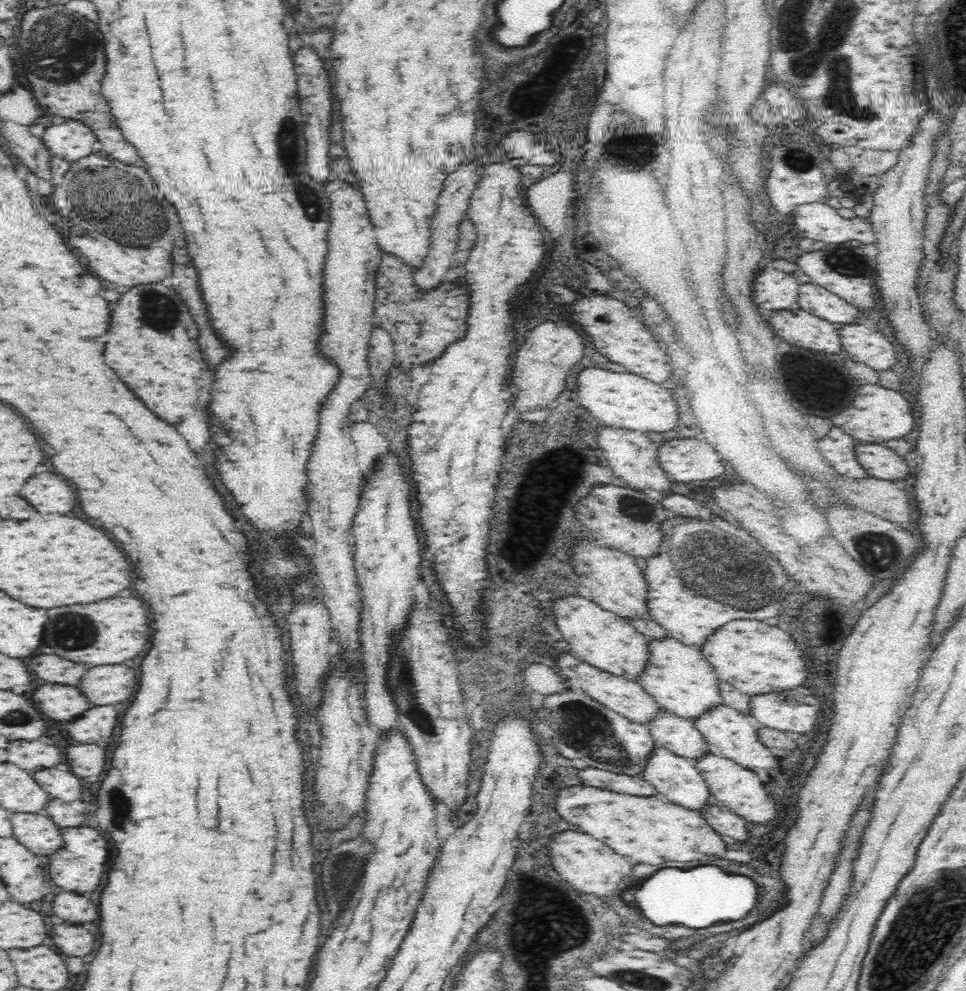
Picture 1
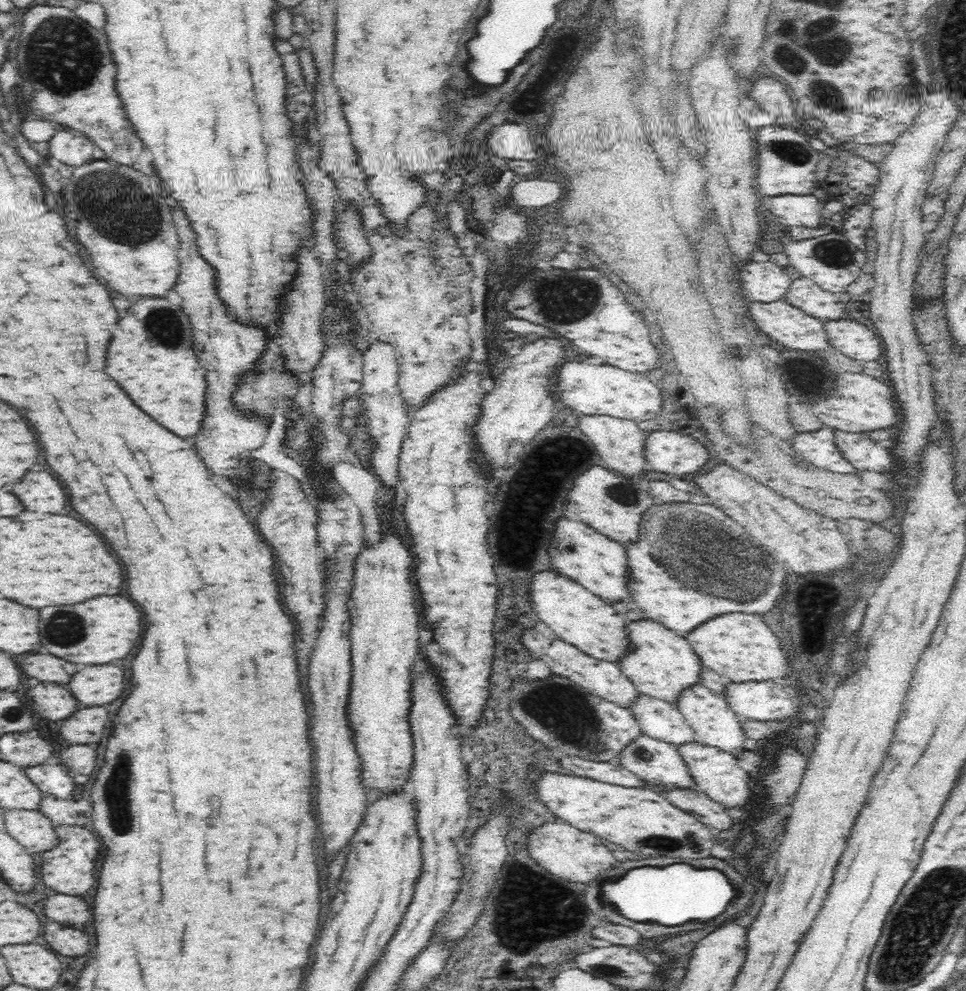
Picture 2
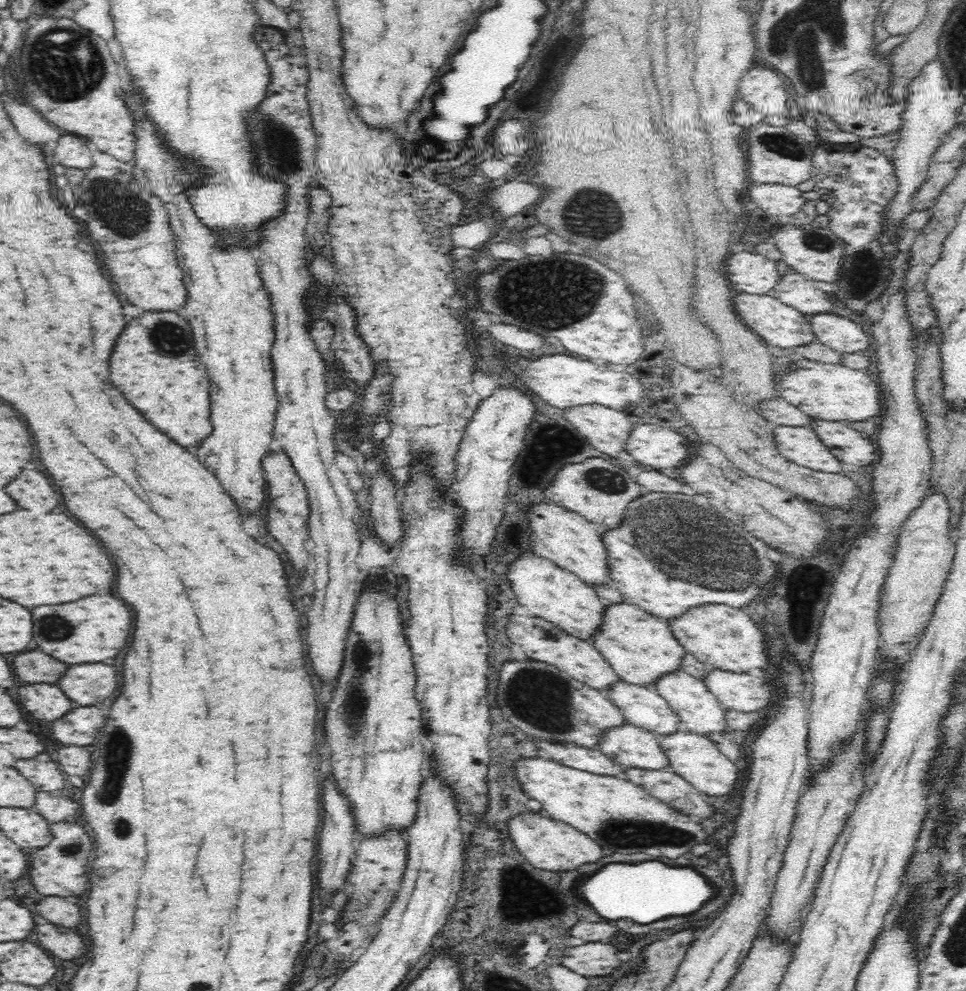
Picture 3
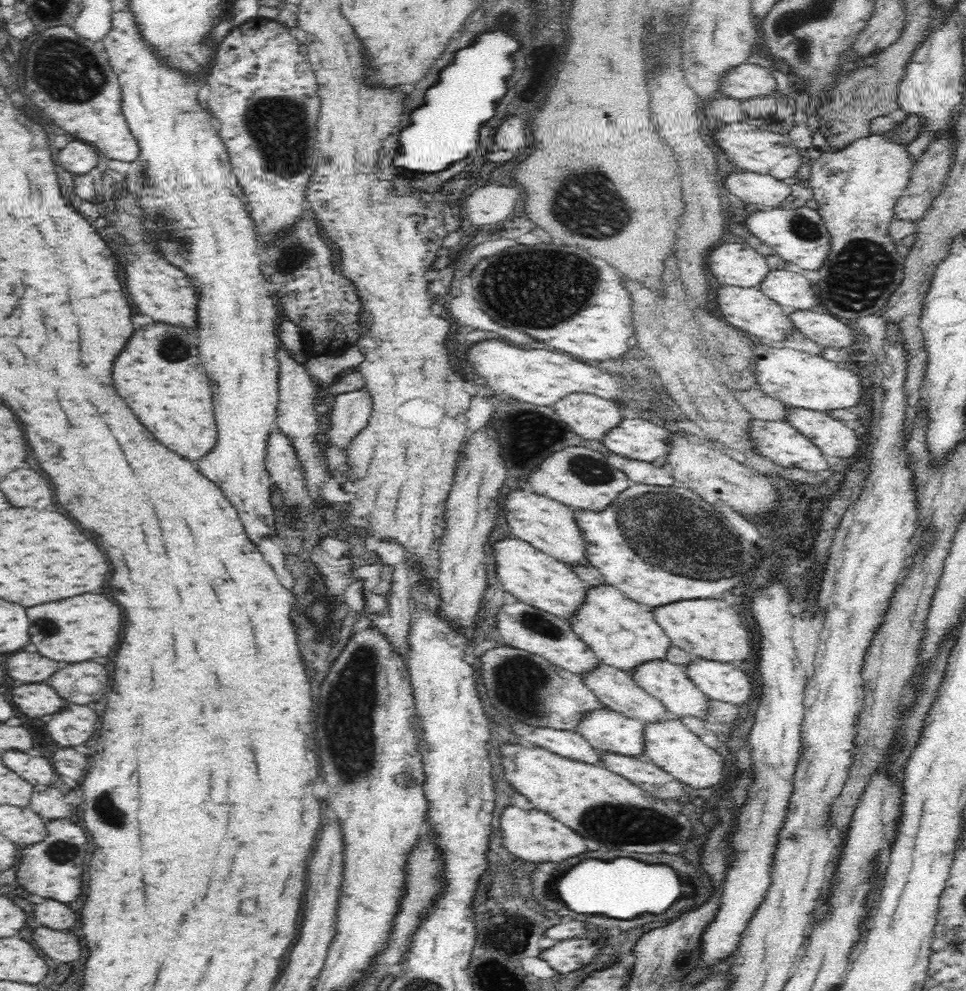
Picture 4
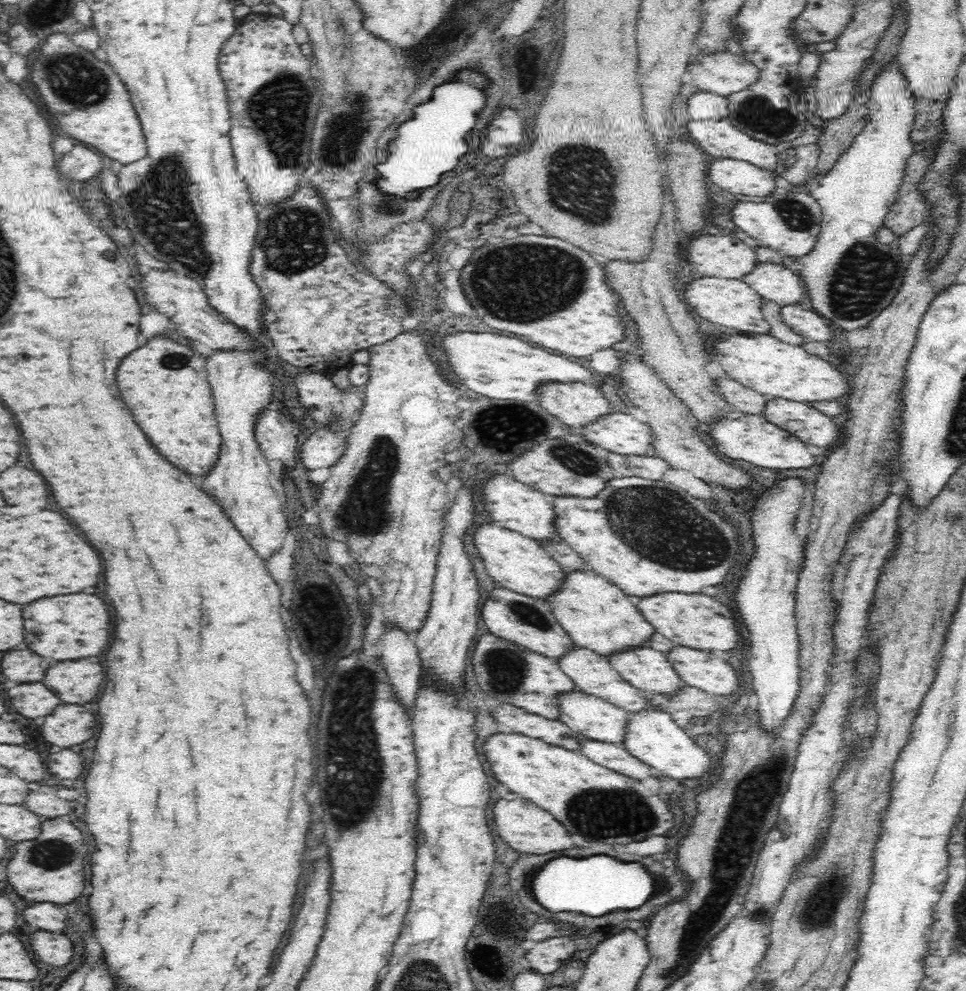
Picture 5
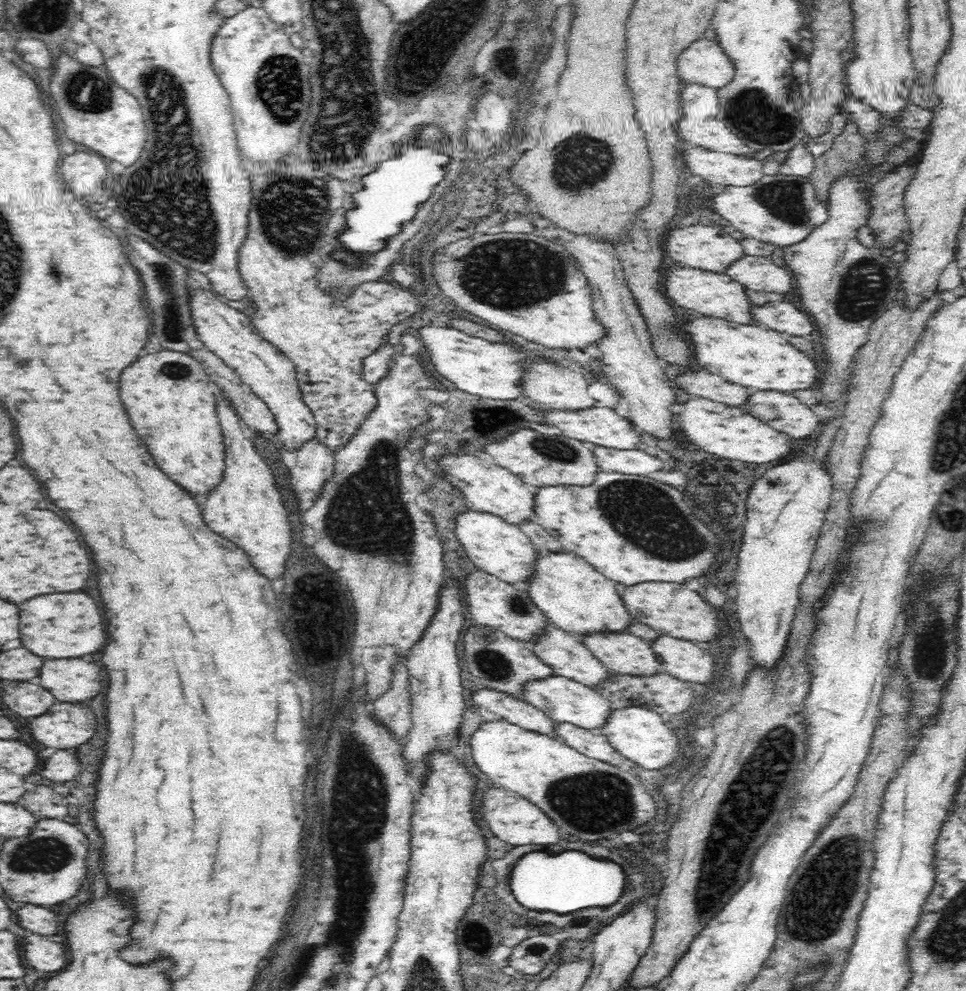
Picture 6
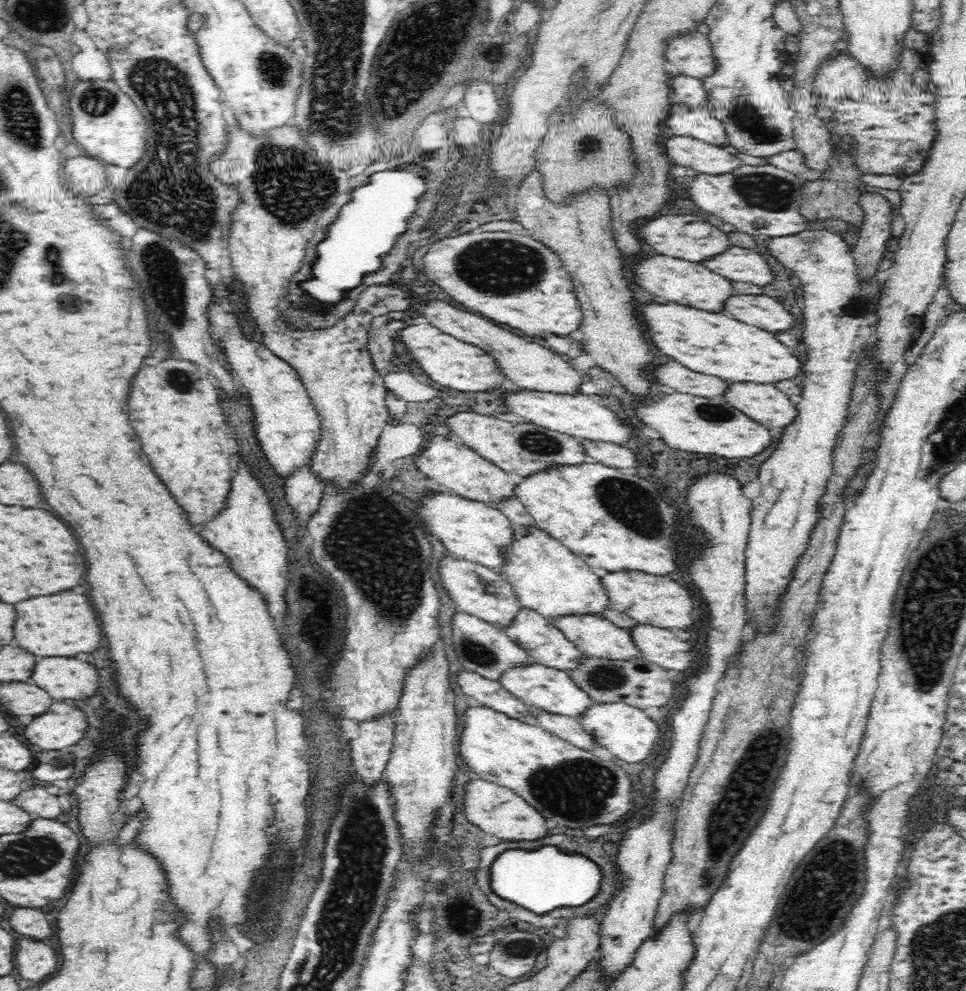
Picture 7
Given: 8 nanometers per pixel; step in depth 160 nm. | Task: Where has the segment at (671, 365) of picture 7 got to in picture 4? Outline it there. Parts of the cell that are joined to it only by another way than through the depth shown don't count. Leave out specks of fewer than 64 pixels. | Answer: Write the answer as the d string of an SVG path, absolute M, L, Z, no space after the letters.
M754 387L751 390L732 391L734 396L752 413L755 420L768 422L786 421L788 407L779 400Z

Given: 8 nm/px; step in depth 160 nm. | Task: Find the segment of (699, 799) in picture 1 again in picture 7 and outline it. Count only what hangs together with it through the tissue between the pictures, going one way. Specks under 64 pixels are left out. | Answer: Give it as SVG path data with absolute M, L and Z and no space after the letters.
M531 663L530 666L524 666L524 668L520 666L517 669L508 670L502 674L499 681L506 690L541 714L551 713L578 719L585 716L590 706L595 704L593 698L570 677L570 673L541 664Z

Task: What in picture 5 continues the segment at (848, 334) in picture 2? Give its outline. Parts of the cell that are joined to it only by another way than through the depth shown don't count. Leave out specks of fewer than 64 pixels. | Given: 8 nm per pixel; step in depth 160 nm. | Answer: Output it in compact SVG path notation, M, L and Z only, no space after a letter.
M794 304L782 306L780 314L785 326L809 341L826 342L836 338L836 330L830 326L830 319L818 314L816 310L807 310Z

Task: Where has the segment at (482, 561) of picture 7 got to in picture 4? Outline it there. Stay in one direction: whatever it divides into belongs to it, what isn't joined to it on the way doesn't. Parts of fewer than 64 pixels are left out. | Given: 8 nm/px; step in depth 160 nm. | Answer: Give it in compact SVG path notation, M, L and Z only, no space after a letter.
M513 536L497 541L492 548L494 548L496 573L502 584L501 590L512 593L518 602L569 622L573 621L578 610L587 604L591 587L581 580L569 565Z

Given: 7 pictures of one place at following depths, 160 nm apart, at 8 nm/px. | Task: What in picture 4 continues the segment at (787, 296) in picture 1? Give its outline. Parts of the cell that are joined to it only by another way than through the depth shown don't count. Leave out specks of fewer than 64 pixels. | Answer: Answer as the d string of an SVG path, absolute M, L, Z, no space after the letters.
M725 243L712 252L708 252L708 271L713 275L714 282L718 285L758 289L765 281L771 268L766 256L758 253L748 244Z

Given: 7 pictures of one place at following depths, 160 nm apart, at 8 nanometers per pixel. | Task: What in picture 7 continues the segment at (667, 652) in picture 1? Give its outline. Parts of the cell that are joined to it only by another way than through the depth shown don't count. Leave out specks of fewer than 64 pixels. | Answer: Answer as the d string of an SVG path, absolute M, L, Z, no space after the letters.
M514 526L517 535L513 549L508 554L508 561L501 570L507 582L513 587L519 602L526 609L535 610L549 621L568 617L602 616L611 608L608 591L603 586L601 573L592 569L582 557L568 550L559 540L552 538L544 530Z

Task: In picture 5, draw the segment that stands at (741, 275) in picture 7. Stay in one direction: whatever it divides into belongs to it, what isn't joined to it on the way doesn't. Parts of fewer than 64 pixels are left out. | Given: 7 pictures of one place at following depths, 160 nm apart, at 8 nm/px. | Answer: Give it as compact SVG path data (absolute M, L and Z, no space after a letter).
M759 262L754 273L741 280L760 293L763 299L781 307L798 304L806 296L805 284L800 274L794 273L783 264Z

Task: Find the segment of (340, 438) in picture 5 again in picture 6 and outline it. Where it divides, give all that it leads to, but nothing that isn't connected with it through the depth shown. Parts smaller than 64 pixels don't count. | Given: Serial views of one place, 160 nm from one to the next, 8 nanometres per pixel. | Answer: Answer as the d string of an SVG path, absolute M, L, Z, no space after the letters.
M316 437L303 442L296 450L296 464L290 468L290 485L295 494L303 490L314 490L316 494L322 488L336 468L336 449L320 442Z

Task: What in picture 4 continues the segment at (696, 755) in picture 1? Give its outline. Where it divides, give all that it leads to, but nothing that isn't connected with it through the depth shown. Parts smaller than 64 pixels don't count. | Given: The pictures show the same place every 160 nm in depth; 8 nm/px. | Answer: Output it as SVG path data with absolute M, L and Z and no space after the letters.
M601 663L598 670L586 674L584 677L586 685L594 691L595 695L614 712L628 718L639 719L645 723L654 724L654 722L666 722L671 720L673 715L662 704L658 698L648 694L643 688L638 686L631 673L622 670L611 669Z

